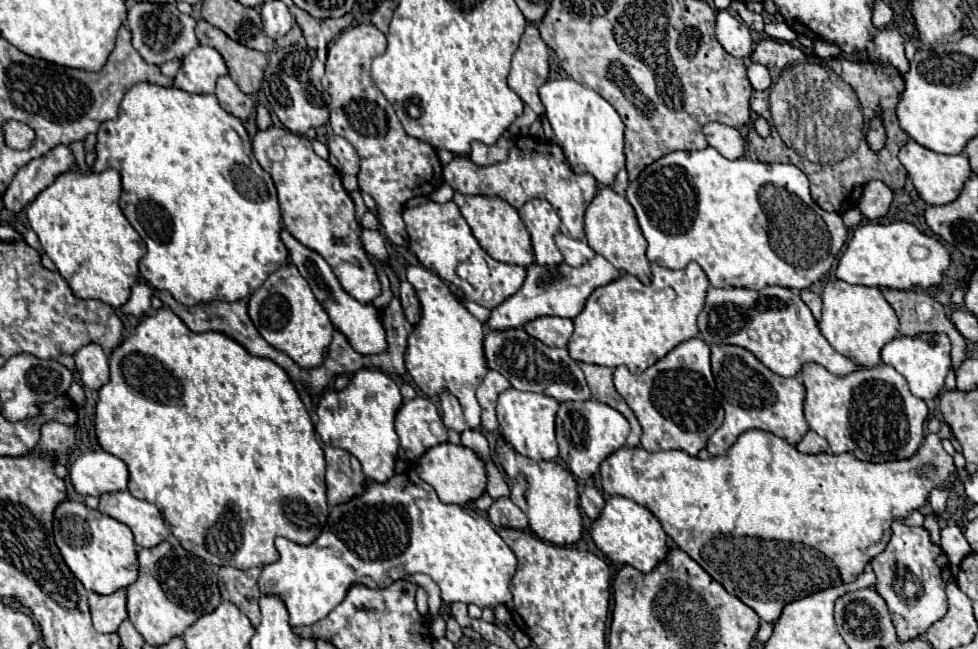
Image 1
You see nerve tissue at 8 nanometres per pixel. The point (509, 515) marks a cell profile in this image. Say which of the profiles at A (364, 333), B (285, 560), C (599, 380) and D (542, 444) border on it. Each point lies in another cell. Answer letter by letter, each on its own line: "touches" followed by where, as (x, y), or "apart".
A: apart
B: touches (489, 520)
C: apart
D: apart

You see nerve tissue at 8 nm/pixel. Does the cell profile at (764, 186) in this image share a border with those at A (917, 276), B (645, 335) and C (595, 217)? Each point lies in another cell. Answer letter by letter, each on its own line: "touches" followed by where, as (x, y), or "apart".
A: touches (846, 243)
B: touches (684, 268)
C: touches (640, 229)

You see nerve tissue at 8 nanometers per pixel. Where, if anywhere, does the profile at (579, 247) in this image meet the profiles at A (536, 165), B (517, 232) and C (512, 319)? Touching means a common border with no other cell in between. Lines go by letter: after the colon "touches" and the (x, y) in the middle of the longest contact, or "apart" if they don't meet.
A: touches (572, 236)
B: apart
C: touches (581, 264)

